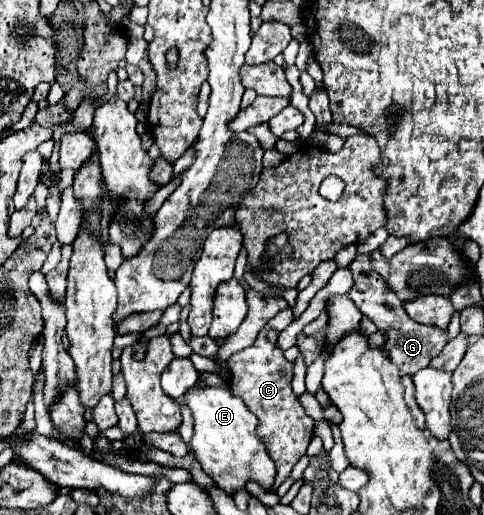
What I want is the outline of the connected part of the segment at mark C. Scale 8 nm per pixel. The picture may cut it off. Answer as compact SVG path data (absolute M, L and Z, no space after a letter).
M264 326L252 348L234 352L226 362L230 370L230 392L234 396L240 396L248 406L248 410L256 414L258 418L256 434L262 438L270 458L276 464L276 478L272 490L278 490L278 486L288 478L294 464L306 454L306 448L314 436L314 420L300 406L290 386L294 364L284 358L282 350L276 346L276 338L278 332L270 326Z

